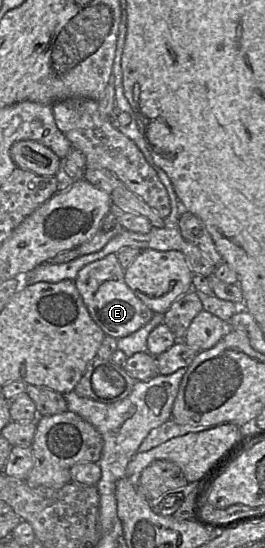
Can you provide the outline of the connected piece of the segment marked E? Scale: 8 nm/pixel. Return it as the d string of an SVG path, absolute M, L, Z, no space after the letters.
M110 253L81 268L74 280L93 321L107 336L116 339L137 331L148 323L154 314L127 286L124 281L124 270L118 261L117 254Z

